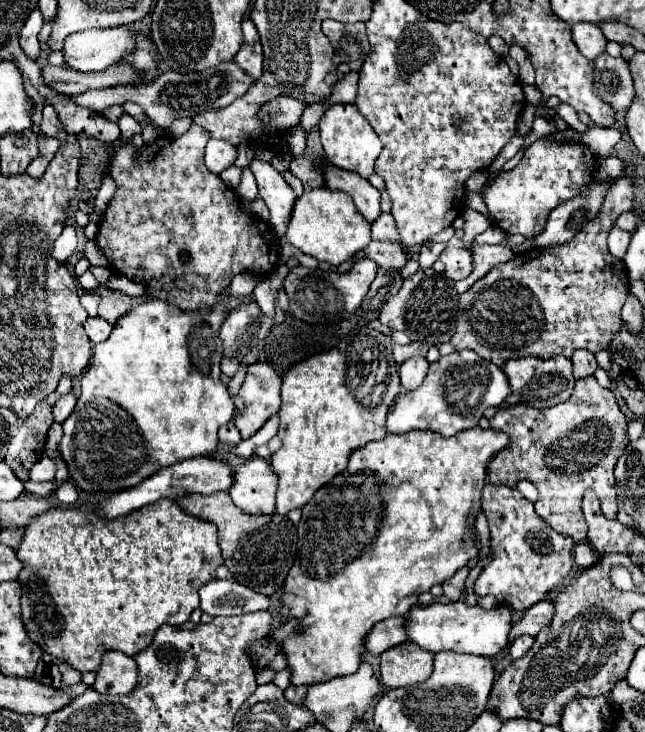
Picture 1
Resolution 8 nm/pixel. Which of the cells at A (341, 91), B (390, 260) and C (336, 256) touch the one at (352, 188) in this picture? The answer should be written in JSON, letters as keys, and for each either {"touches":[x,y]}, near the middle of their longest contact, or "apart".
{"A":"apart","B":"apart","C":{"touches":[353,202]}}

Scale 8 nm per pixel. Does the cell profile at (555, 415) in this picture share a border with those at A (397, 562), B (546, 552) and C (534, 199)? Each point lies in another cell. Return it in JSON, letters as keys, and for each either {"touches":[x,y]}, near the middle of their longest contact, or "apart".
{"A":{"touches":[507,437]},"B":{"touches":[551,526]},"C":"apart"}

